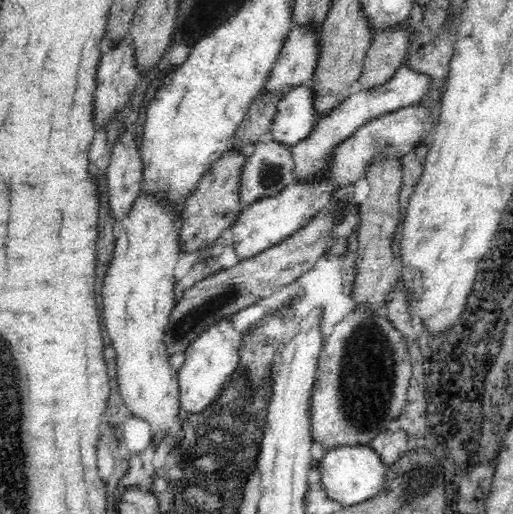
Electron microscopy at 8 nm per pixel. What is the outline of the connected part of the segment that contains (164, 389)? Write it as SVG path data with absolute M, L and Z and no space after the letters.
M153 196L136 197L128 216L121 220L120 237L115 242L113 256L105 276L101 290L103 299L101 306L102 325L105 335L111 339L117 354L117 383L119 393L123 398L127 410L138 418L146 418L152 426L156 446L162 444L168 432L180 434L180 395L177 383L177 370L170 368L169 351L165 345L165 328L168 327L170 313L173 312L177 301L174 299L174 267L178 262L180 252L180 225L181 221L173 212L167 210Z

